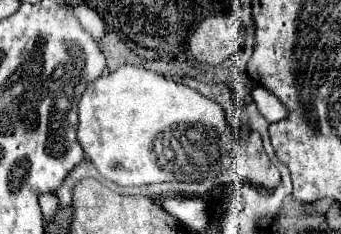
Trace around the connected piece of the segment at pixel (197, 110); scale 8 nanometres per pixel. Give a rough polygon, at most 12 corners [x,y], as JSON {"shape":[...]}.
{"shape":[[138,65],[102,73],[76,141],[124,187],[230,167],[224,109]]}

